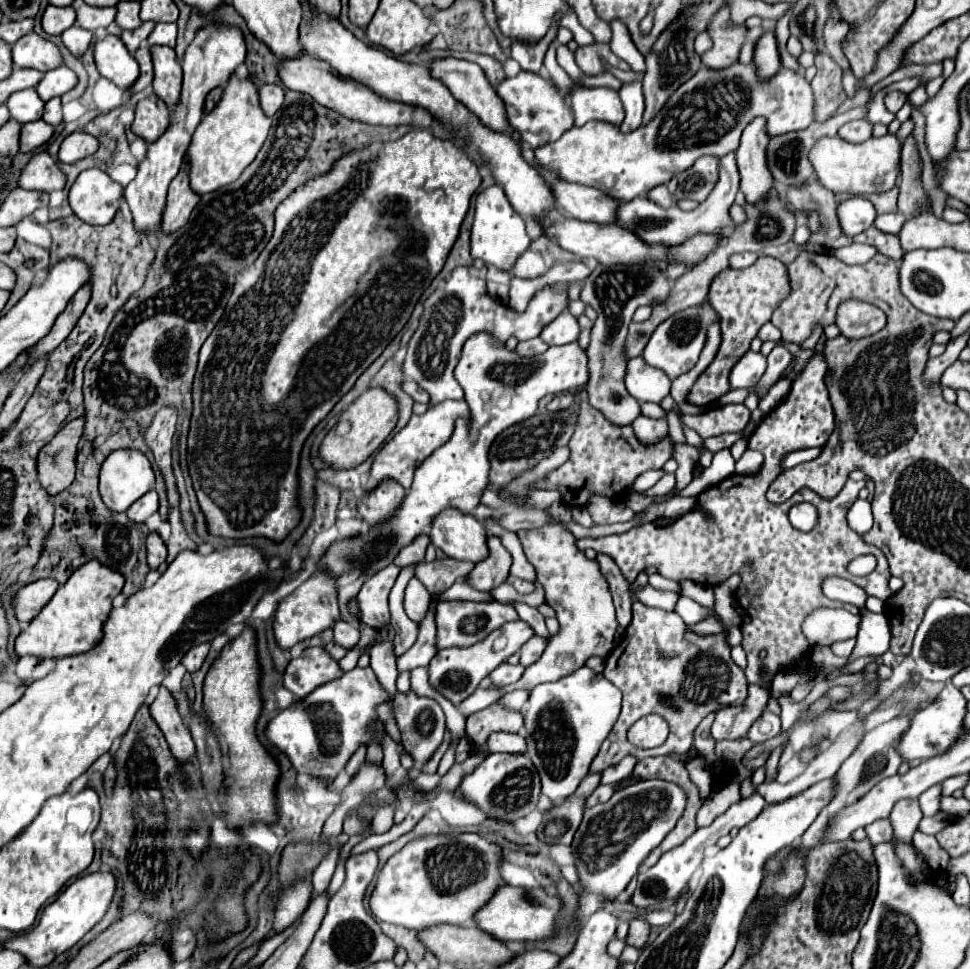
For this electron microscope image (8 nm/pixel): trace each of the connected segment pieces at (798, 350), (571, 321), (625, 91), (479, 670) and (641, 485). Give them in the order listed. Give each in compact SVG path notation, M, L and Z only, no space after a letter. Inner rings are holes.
M780 340L780 342L792 353L792 357L794 357L794 367L792 367L792 371L786 375L786 379L790 379L790 381L794 381L796 379L796 375L808 365L808 361L814 357L814 349L802 349L800 345L794 343L788 343L784 340Z
M572 313L560 315L560 319L554 319L548 327L544 327L540 339L544 339L548 345L566 345L578 341L580 325Z
M632 81L632 83L624 83L620 87L620 99L624 103L624 111L626 117L620 125L620 129L624 129L626 133L638 129L642 125L642 115L644 115L644 95L642 95L642 81Z
M512 621L504 623L500 629L492 631L482 641L470 645L470 647L448 647L440 649L436 657L430 661L430 683L434 689L438 689L446 699L450 699L454 705L464 701L474 693L474 689L480 685L484 677L488 677L500 663L504 663L510 655L514 655L528 639L532 637L532 629L524 621Z
M658 469L658 471L646 471L644 475L640 475L640 479L636 479L636 483L632 485L632 491L646 491L646 489L654 487L662 475L664 475L662 469Z

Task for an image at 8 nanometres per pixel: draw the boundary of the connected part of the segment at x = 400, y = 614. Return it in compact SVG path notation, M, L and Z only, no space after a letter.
M408 565L400 571L400 575L390 591L390 597L388 597L390 625L396 631L396 639L394 639L394 655L396 657L406 653L414 645L416 635L418 635L418 625L408 619L408 615L404 613L404 605L402 605L404 589L406 589L406 583L412 579L412 571L414 571L414 565Z

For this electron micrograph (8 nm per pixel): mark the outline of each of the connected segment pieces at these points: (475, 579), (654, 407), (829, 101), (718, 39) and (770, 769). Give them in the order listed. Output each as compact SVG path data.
M488 537L488 551L490 551L488 557L476 563L476 567L470 573L470 579L472 579L470 585L478 591L490 591L500 583L504 583L512 565L512 557L504 549L498 537Z
M651 402L643 403L641 405L641 413L655 419L662 418L662 417L666 418L665 411L662 410L660 405L656 403L651 403Z
M816 51L816 67L818 73L812 79L812 89L816 95L816 121L822 123L832 117L838 105L846 99L846 93L840 83L842 69L828 53Z
M724 9L716 19L712 19L712 27L708 27L708 35L714 41L714 47L702 55L702 63L712 69L728 67L738 61L740 47L746 41L746 25L736 25L730 19L730 11Z
M786 739L782 745L778 745L778 747L772 751L770 759L766 761L766 779L768 779L768 781L772 781L772 779L774 779L774 775L776 775L776 765L778 765L778 761L780 761L780 755L782 755L782 751L784 751L786 743L788 743L788 739Z

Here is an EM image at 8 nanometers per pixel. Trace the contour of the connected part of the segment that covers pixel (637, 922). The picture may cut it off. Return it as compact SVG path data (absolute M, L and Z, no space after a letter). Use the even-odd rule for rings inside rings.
M634 919L630 923L630 931L628 931L626 943L632 945L632 947L642 949L648 943L648 937L650 937L650 925L644 919Z

